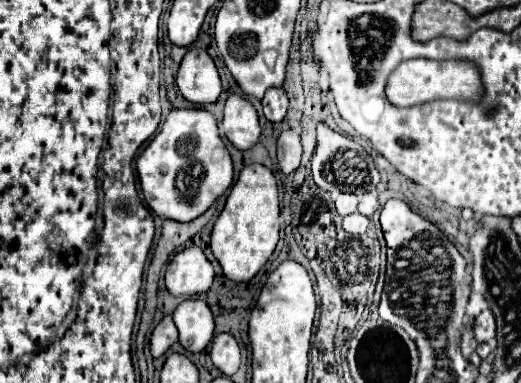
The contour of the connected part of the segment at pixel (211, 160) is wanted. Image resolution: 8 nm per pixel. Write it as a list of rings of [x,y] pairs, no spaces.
[[[198,107],[172,109],[168,113],[158,135],[138,157],[136,171],[148,207],[156,215],[178,223],[200,217],[234,179],[232,159],[220,139],[214,115]]]

